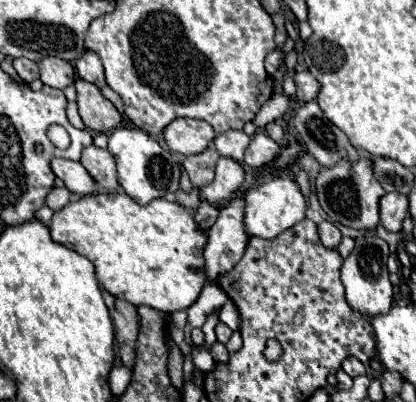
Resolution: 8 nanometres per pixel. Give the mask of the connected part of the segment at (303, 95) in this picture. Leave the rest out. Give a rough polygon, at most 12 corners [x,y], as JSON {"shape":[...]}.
{"shape":[[308,71],[296,73],[296,97],[302,103],[316,99],[320,85]]}

